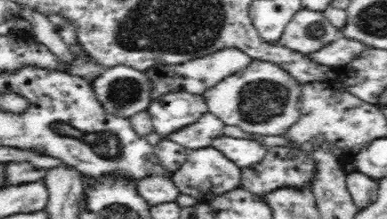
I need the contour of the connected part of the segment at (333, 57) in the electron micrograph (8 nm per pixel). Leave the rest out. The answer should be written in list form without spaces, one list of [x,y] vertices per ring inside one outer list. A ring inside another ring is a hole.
[[[343,36],[331,40],[326,46],[320,48],[320,51],[306,55],[306,58],[326,67],[338,68],[350,64],[354,58],[360,56],[360,52],[364,54],[364,50],[368,48],[370,46],[363,42]]]

